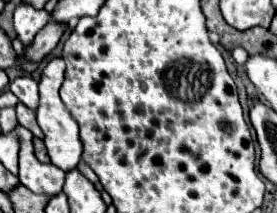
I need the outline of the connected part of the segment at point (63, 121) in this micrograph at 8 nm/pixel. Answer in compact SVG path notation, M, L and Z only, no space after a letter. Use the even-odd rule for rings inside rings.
M52 58L40 76L40 104L36 108L36 116L38 116L38 126L44 132L44 144L48 150L48 156L52 160L52 164L56 164L58 168L62 168L64 172L72 170L78 166L80 162L80 154L82 154L82 142L78 136L78 124L76 120L68 114L68 110L64 108L58 90L62 86L64 80L64 60L62 58Z

